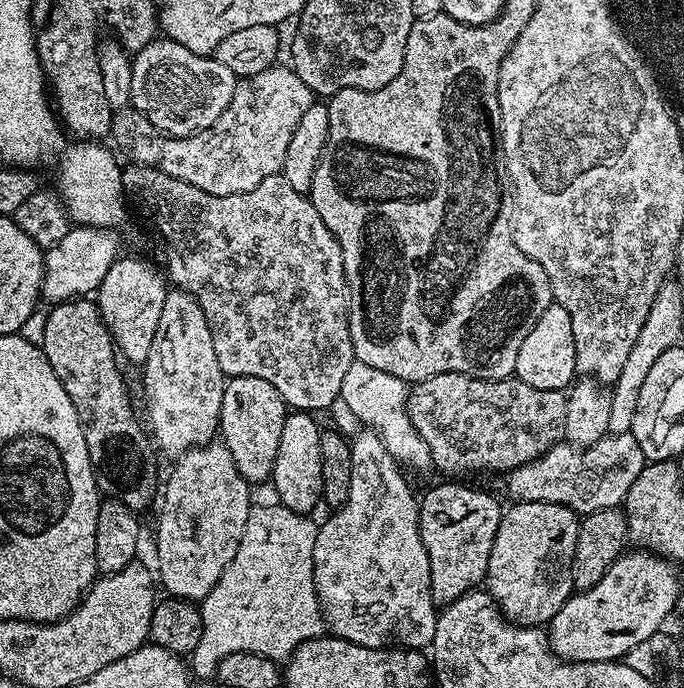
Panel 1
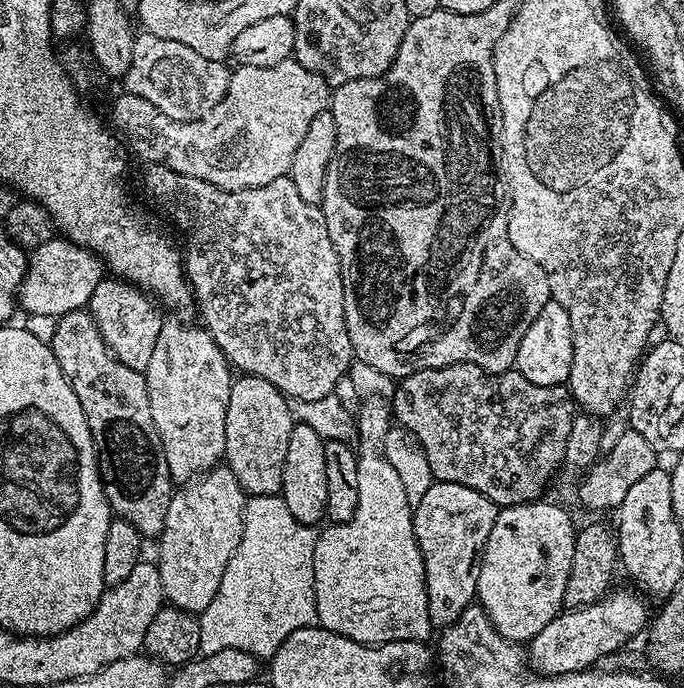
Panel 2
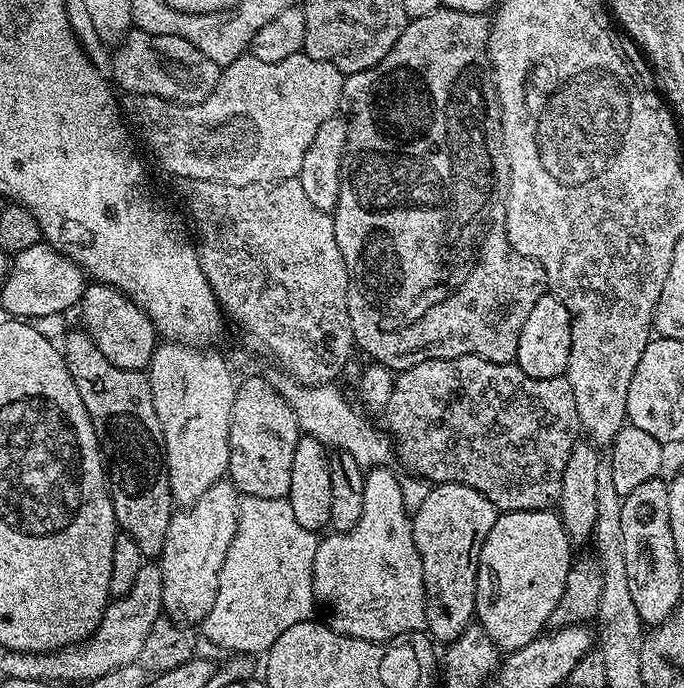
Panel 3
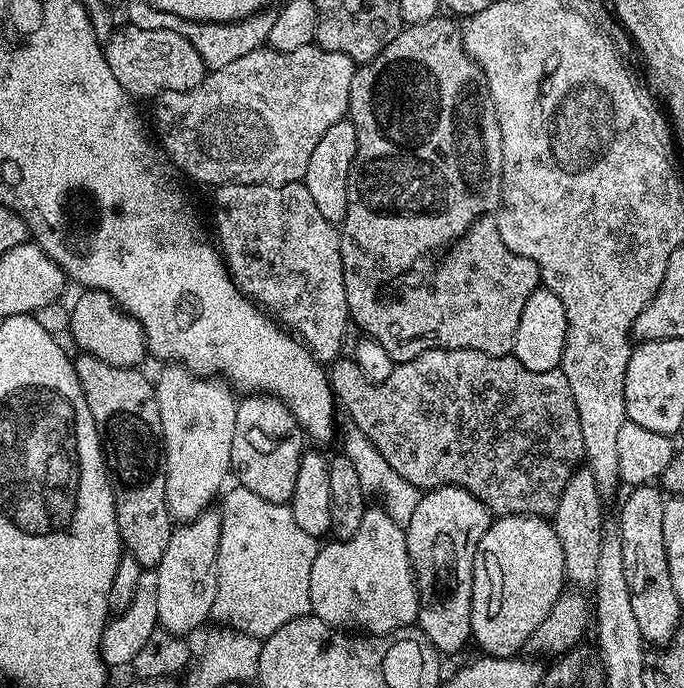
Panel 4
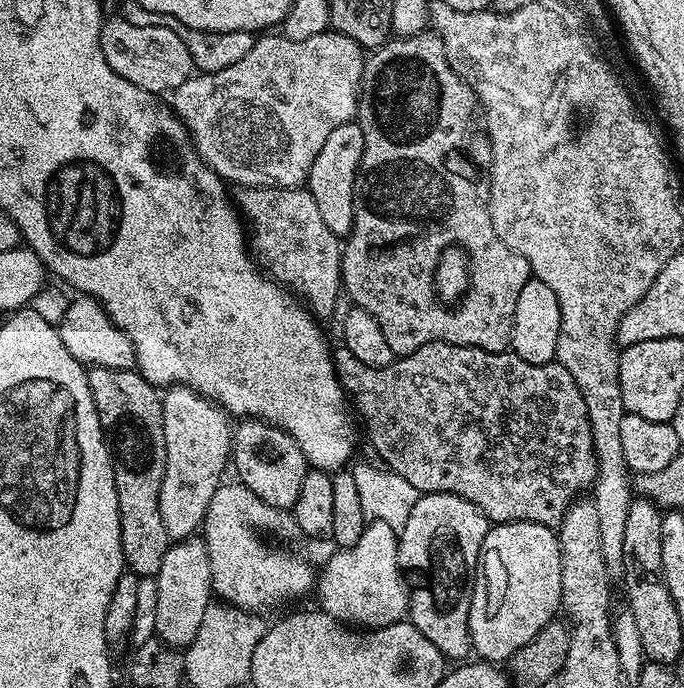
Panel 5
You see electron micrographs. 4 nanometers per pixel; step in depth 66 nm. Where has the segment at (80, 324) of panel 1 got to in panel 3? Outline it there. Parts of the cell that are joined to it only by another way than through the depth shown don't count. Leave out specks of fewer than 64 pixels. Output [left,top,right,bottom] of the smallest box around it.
[62,330,174,558]

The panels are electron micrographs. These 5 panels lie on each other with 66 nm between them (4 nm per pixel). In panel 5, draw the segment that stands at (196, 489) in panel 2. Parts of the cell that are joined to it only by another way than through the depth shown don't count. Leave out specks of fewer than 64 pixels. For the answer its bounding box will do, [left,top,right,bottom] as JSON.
[154,539,214,650]

